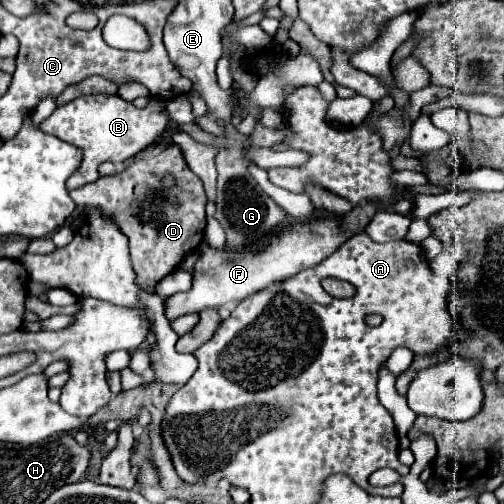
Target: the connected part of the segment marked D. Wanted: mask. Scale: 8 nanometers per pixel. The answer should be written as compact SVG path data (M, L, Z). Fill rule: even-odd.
M168 146L154 158L136 160L114 176L100 176L96 182L72 190L70 196L78 206L100 208L102 214L120 228L130 242L130 262L136 272L136 284L152 294L156 292L158 282L172 274L188 254L198 250L204 240L208 198L204 194L202 180L186 168L186 160L178 146ZM164 176L174 176L176 180L168 196L178 206L140 206L140 196L154 198L154 194L162 190Z

